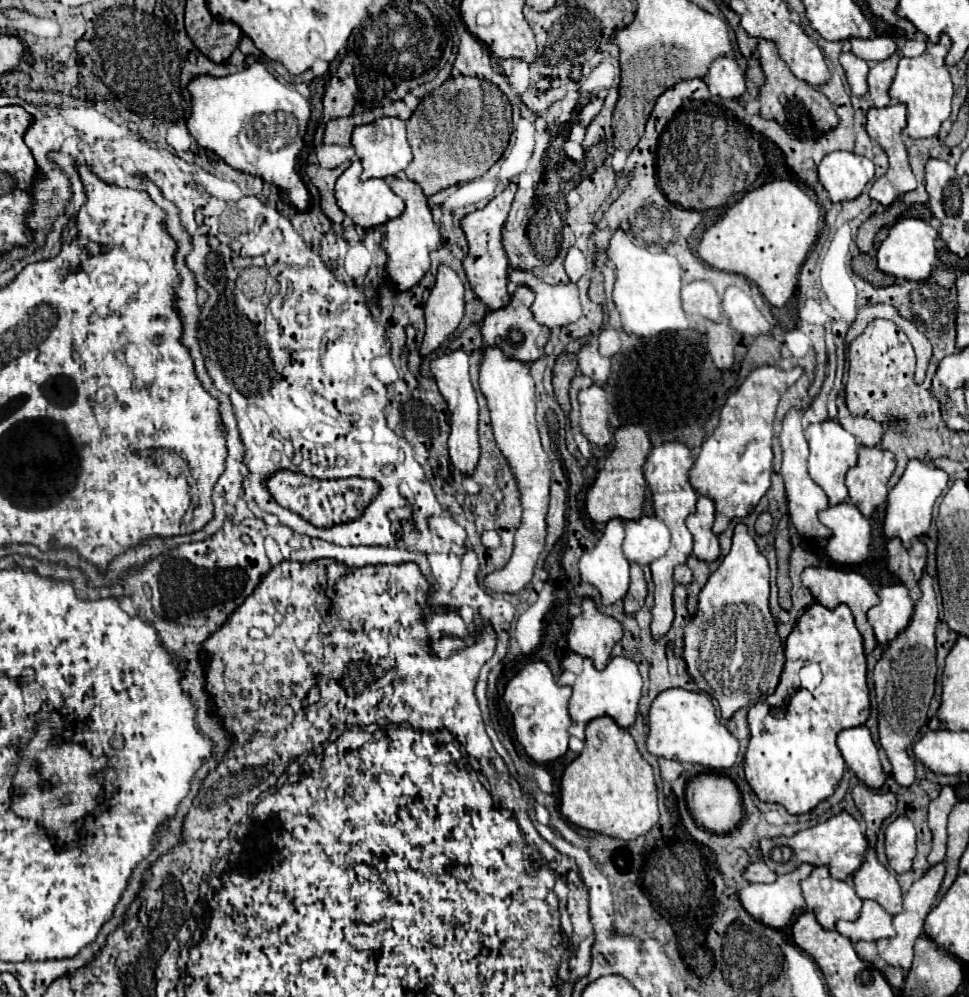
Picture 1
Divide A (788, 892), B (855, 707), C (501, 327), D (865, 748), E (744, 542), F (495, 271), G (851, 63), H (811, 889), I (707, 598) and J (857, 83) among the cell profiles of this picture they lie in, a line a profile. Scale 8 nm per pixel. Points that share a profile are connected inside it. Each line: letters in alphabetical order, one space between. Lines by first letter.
A
B
C
D
E I
F
G J
H

